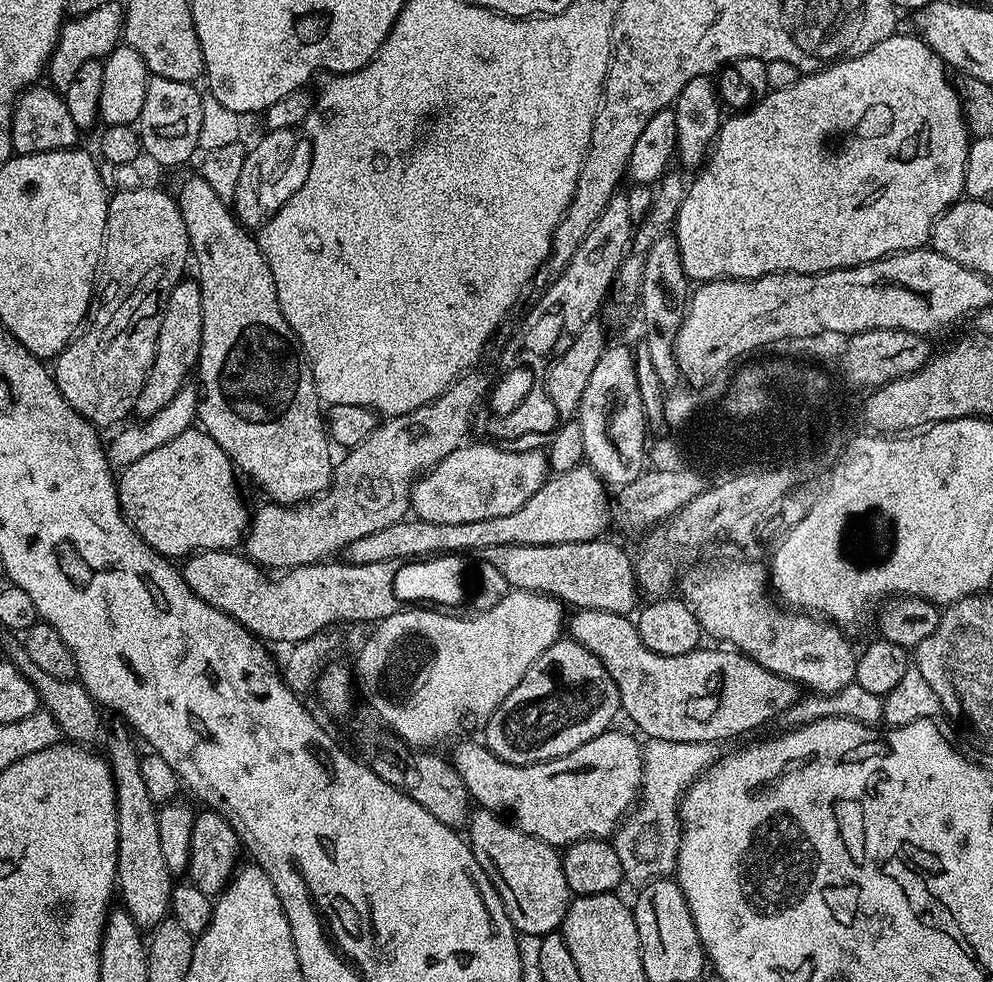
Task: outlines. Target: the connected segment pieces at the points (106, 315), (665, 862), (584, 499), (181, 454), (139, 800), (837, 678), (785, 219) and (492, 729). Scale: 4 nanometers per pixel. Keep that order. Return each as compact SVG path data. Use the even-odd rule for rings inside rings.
M124 188L121 192L113 191L108 202L108 217L106 218L106 230L104 231L104 255L98 273L98 287L94 293L91 308L88 309L88 318L82 329L72 343L67 344L60 355L54 360L54 375L56 377L56 385L62 394L62 398L66 398L66 402L78 414L82 414L82 418L86 418L89 423L95 424L97 429L105 430L111 424L127 421L127 416L133 415L136 403L138 402L138 394L142 394L142 386L146 382L146 378L150 374L150 366L154 366L154 354L156 353L156 343L158 342L158 334L162 326L162 314L166 310L166 302L170 298L170 294L174 290L174 286L185 275L184 267L190 264L190 249L188 247L188 235L186 234L186 222L180 213L180 207L176 204L175 199L171 195L167 196L160 188Z
M648 740L643 745L644 782L642 800L648 803L648 820L636 820L632 825L621 827L615 837L618 862L622 862L624 880L627 883L643 886L651 880L668 878L676 871L676 855L680 852L682 825L678 819L678 798L683 797L711 764L718 759L716 744L698 742L666 742ZM661 820L664 825L659 824Z
M587 466L565 473L549 475L544 485L514 514L502 518L481 518L479 522L435 524L419 518L405 518L386 530L374 530L366 538L358 538L346 546L342 556L350 564L386 562L387 560L415 561L437 554L475 554L486 546L550 546L566 542L598 540L608 528L608 492L605 481Z
M193 426L122 468L116 485L120 511L137 534L163 556L188 558L193 553L202 551L232 550L243 541L250 523L250 508L248 512L243 498L240 497L235 475L237 473L234 471L232 457L227 456L222 446L218 446L218 442L214 442L214 438L210 438L207 432Z
M113 719L106 740L106 758L111 766L116 786L116 817L118 818L119 846L116 863L117 887L122 894L122 906L127 910L135 924L144 932L167 919L171 911L174 878L166 866L162 846L159 843L158 804L142 779L140 754L136 752L134 734L127 723Z
M728 564L724 569L720 568L696 568L693 572L688 572L679 577L678 588L679 591L684 591L682 594L682 600L688 607L692 609L693 614L695 614L697 621L700 623L700 628L705 637L713 636L713 641L723 642L725 645L731 646L733 649L739 650L744 653L744 655L749 656L754 662L758 662L766 670L770 670L778 674L779 676L785 676L788 680L793 680L798 686L803 686L804 684L816 694L827 694L829 692L837 692L842 690L846 686L853 684L856 678L856 657L858 655L857 649L852 649L852 644L847 640L845 629L841 628L838 624L833 624L831 620L827 618L821 618L816 614L809 614L803 610L784 610L788 612L779 612L776 609L777 601L773 599L770 595L770 572L767 567L763 564Z
M893 34L882 42L870 46L857 55L847 58L841 58L817 71L801 75L794 86L786 90L777 92L769 91L768 95L762 100L756 101L751 108L737 111L732 117L725 119L720 125L720 131L717 132L715 141L710 149L710 155L705 159L702 167L695 173L696 181L687 185L684 193L684 201L676 215L674 225L674 235L677 240L678 250L681 254L681 262L684 272L689 281L703 282L706 280L719 280L721 278L735 278L738 280L757 280L760 276L765 276L771 272L829 272L835 268L853 268L859 264L868 264L872 260L880 260L883 256L890 256L893 252L909 252L911 248L922 248L929 243L932 235L932 227L936 219L944 213L949 206L956 203L957 200L964 196L964 178L966 176L966 154L970 137L968 134L968 124L964 120L964 107L960 104L960 93L957 92L955 83L950 79L949 69L946 67L944 60L925 40L921 40L919 35L900 36Z
M561 638L550 650L526 670L522 682L506 694L506 698L494 710L482 729L483 743L499 760L511 764L541 764L544 760L553 760L559 756L568 756L578 746L590 742L598 734L609 731L613 727L612 719L621 715L620 695L614 678L602 666L602 662L591 650L571 638Z

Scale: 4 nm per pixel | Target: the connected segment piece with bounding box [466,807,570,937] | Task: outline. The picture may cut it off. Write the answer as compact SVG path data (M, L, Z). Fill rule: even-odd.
M482 807L471 813L466 839L478 866L482 866L504 903L517 933L542 937L559 929L570 903L570 893L561 853L553 845L526 834L504 817L495 816Z

